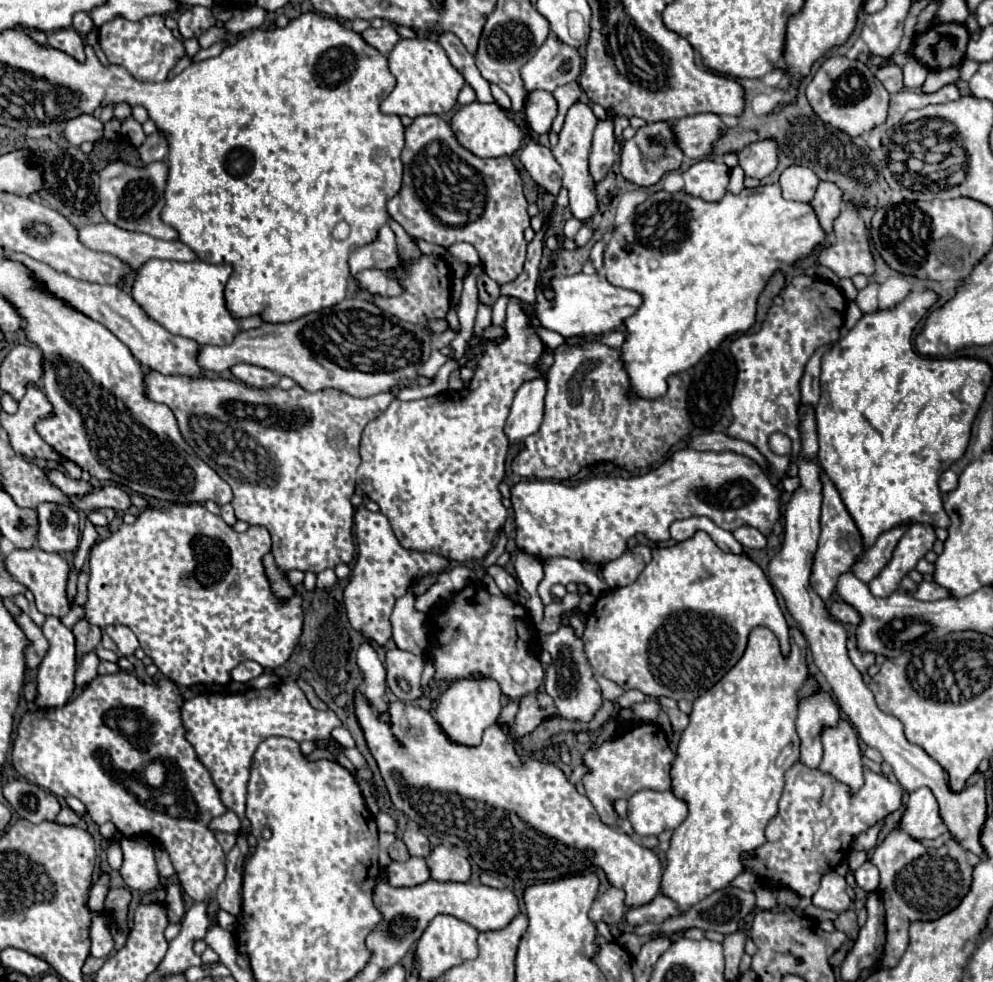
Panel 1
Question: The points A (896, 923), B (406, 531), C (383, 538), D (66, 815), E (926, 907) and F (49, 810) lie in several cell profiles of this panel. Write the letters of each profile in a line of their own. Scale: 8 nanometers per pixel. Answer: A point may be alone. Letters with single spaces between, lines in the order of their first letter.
A E
B
C
D
F

